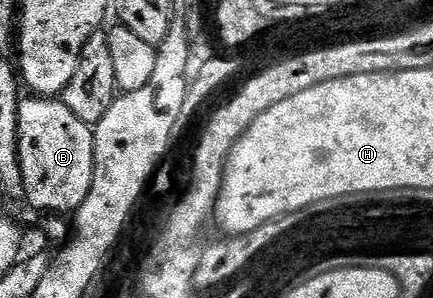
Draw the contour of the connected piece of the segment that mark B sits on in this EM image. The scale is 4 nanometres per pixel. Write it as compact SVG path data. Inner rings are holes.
M26 96L19 104L18 150L25 201L30 201L41 212L63 216L77 212L92 188L92 127L84 124L84 120L76 120L57 97Z

